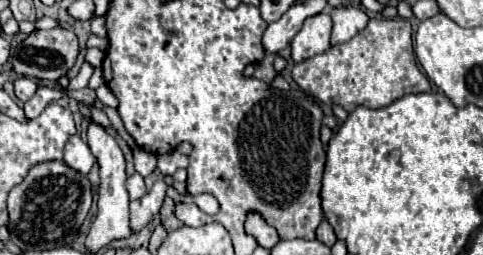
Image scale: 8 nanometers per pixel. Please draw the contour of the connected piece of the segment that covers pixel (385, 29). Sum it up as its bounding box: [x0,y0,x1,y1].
[293,17,431,109]

